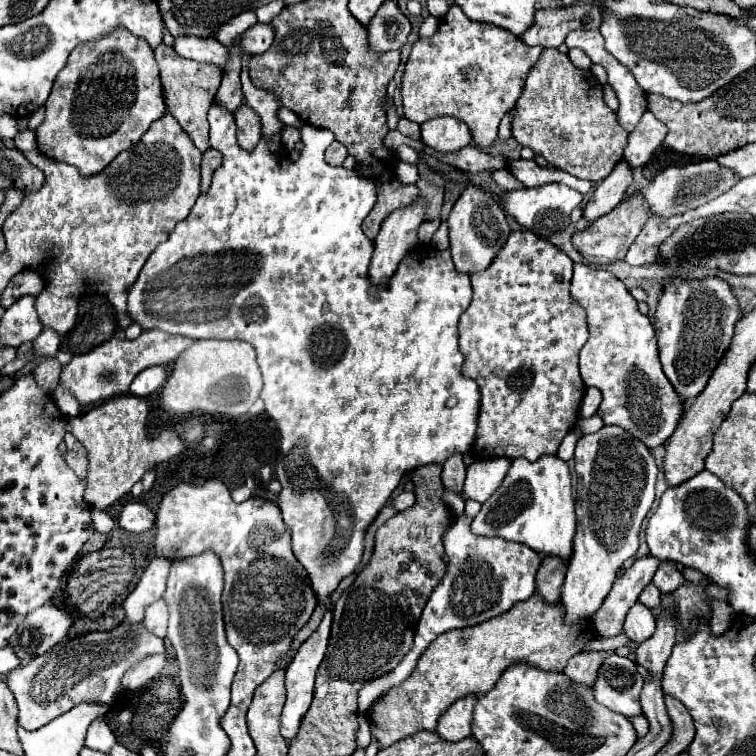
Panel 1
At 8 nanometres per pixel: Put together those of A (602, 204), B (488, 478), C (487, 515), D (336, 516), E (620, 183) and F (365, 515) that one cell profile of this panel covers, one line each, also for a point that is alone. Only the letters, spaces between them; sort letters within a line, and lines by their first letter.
A E
B
C
D F

